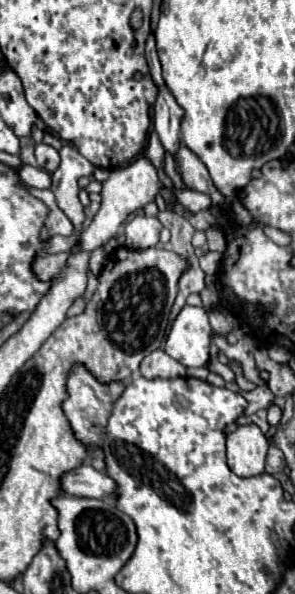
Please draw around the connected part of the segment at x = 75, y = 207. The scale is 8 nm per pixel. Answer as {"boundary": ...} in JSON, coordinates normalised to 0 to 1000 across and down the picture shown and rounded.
{"boundary":[[[214,244],[200,261],[207,261],[207,278],[200,278],[193,291],[173,295],[173,301],[180,301],[173,322],[186,325],[200,352],[247,375],[247,396],[207,399],[200,406],[180,406],[180,412],[173,412],[180,426],[186,423],[227,423],[254,409],[254,402],[275,399],[281,375],[288,375],[288,352],[268,338],[261,301],[281,295],[315,295],[315,288],[322,288],[322,281],[247,244]]]}

